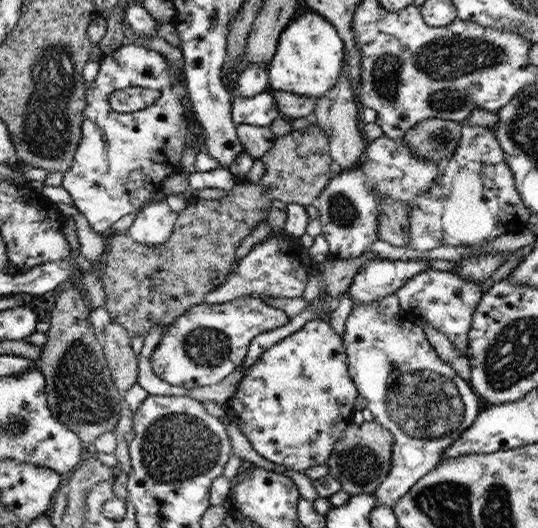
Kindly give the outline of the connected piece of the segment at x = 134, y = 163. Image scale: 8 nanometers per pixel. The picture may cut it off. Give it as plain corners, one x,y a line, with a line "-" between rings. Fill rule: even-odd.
126,42
121,45
119,49
115,49
111,55
103,58
99,64
99,73
95,76
93,83
87,86
87,107
84,109
83,135
81,136
79,147
76,149
75,161
68,172
64,174
63,184
60,187
63,187
63,190
70,196
72,203
78,209
79,213
87,219
92,231
101,235
102,232
107,231
114,223
126,215
129,215
129,213
137,213
137,211
140,211
144,203
157,192
159,183
161,183
165,177
180,171
180,161
185,157
183,154
187,154
189,150
195,150
196,154
203,152
205,149
205,131
203,127
201,127
199,119
195,116
195,111
193,111
193,105
186,83
177,81
177,73
169,66
169,61
164,54
158,53
155,49
151,50
145,45
-
133,86
156,89
158,91
157,101
153,102
149,107
140,109
139,111
133,111
133,113
117,113
117,109
113,103
116,91

